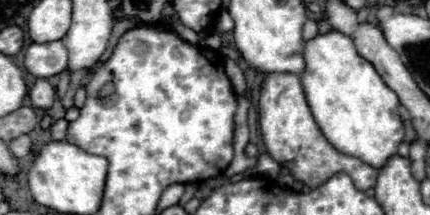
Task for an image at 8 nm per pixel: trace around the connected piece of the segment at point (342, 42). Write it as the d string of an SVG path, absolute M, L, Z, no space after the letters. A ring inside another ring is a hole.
M337 30L317 34L305 44L305 72L301 74L303 90L329 144L347 156L355 156L371 168L383 168L403 140L403 122L399 118L397 94L381 80L373 64L357 54L353 38Z

